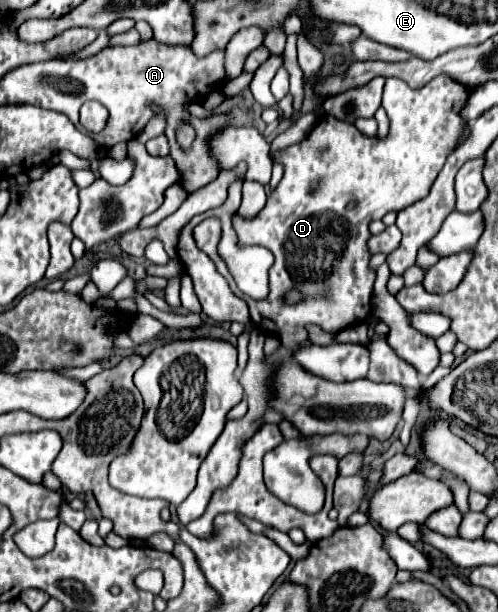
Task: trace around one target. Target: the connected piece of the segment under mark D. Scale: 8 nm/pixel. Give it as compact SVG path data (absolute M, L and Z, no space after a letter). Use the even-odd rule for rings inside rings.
M437 76L417 90L411 90L399 78L389 78L381 102L391 120L387 138L363 136L355 126L321 114L317 126L303 142L271 154L283 166L281 184L269 194L265 210L257 218L233 218L241 244L263 246L275 254L275 264L269 270L269 296L265 300L253 300L243 294L217 252L217 240L203 238L201 242L203 252L213 258L231 290L249 304L255 328L265 334L275 334L287 350L295 352L303 344L309 344L307 324L337 334L371 316L377 274L369 268L373 256L367 246L371 236L369 224L429 194L445 158L465 128L461 110L467 98L469 88L445 76ZM313 182L319 182L319 186L315 194L309 194ZM349 200L357 200L355 210L345 208ZM291 290L299 290L303 302L287 304L285 294Z

